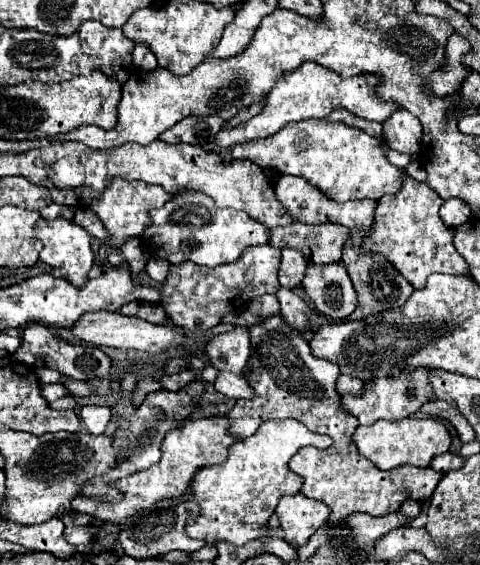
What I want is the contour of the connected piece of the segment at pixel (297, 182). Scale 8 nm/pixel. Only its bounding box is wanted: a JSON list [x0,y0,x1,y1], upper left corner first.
[275,175,375,227]

